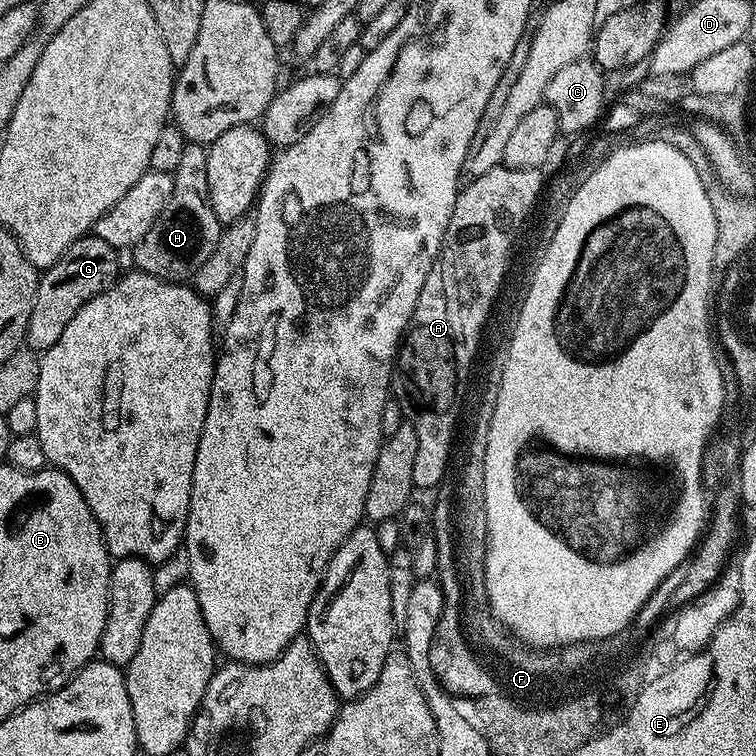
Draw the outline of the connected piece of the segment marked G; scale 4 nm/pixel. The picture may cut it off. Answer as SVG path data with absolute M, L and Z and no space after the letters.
M95 234L74 241L57 264L43 269L24 335L27 347L37 354L50 350L50 346L62 338L70 318L74 318L74 314L78 314L78 310L82 310L90 298L98 298L98 294L105 292L120 275L116 249L110 246L110 242L102 242L102 238Z

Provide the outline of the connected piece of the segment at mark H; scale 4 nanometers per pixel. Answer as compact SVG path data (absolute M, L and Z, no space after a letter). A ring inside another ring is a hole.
M189 142L186 146L182 159L178 161L178 170L172 173L174 190L170 194L170 202L166 202L162 214L158 214L150 234L146 234L146 238L142 238L142 242L132 249L139 271L154 274L163 280L188 282L195 277L198 266L210 258L214 246L218 246L222 225L208 197L207 157L205 145Z

